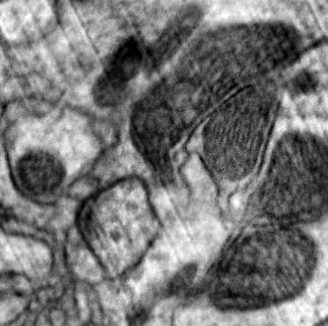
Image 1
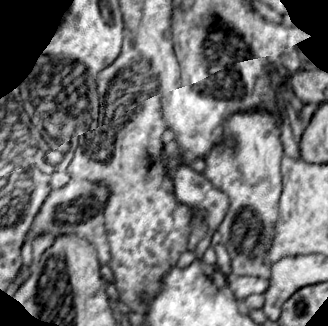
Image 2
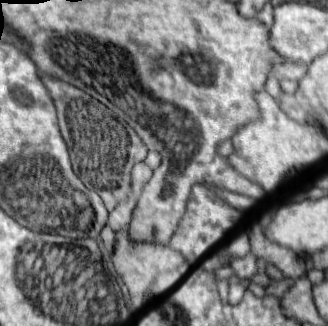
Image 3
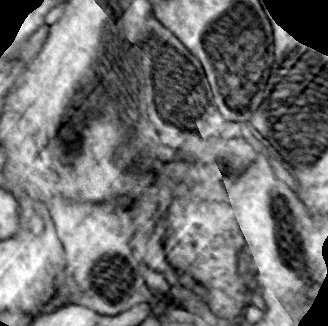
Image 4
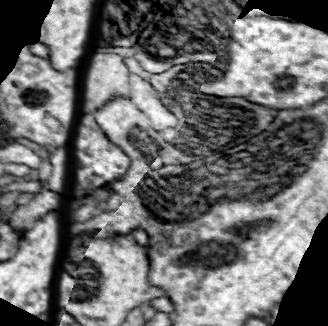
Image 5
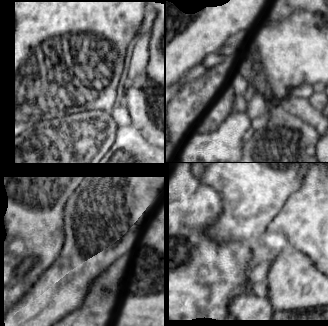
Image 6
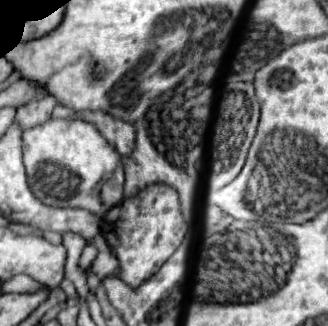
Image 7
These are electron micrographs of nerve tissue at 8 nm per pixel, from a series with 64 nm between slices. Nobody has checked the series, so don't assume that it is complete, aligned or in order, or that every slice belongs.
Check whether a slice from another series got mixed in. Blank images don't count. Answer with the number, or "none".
none

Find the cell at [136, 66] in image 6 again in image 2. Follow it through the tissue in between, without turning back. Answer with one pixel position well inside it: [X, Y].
[41, 243]

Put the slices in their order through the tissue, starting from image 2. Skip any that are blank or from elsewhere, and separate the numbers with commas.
2, 6, 4, 3, 5, 1, 7

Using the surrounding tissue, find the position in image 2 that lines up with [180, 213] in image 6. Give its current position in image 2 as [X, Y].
[216, 125]

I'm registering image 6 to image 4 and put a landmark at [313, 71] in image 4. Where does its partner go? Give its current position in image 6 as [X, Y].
[30, 83]

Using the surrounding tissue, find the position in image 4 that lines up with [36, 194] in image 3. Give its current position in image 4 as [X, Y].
[241, 45]

